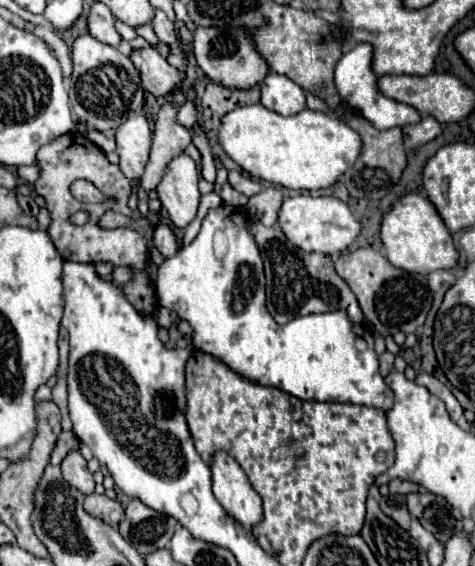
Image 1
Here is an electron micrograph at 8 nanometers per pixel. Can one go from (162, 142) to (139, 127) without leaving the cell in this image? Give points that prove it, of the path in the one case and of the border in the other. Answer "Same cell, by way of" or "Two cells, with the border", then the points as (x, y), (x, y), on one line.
Two cells, with the border (140, 179), (141, 176), (143, 176), (143, 172), (145, 172), (145, 166), (148, 162), (148, 155), (150, 154), (153, 131), (152, 124)

